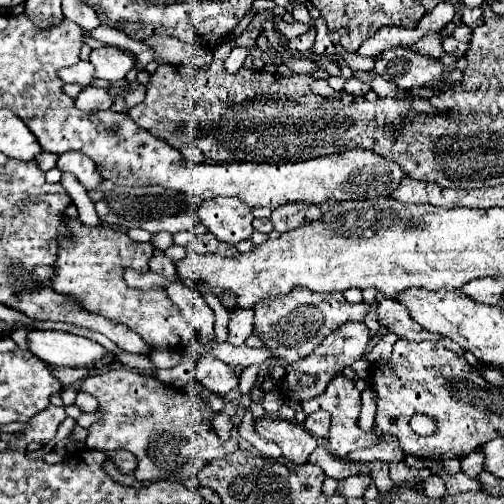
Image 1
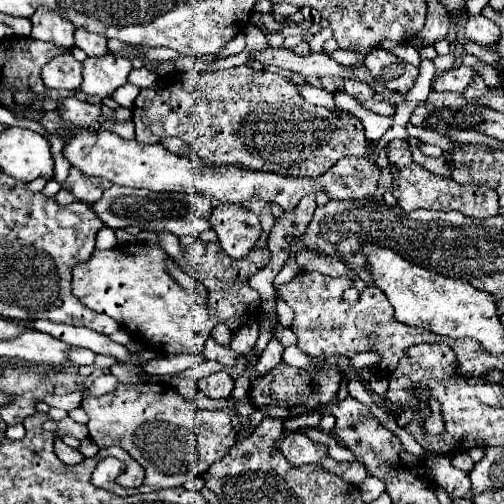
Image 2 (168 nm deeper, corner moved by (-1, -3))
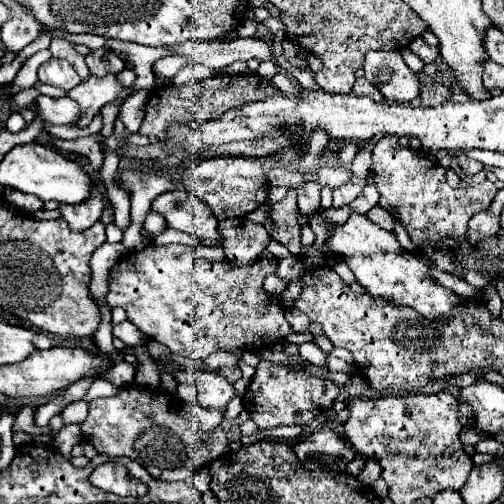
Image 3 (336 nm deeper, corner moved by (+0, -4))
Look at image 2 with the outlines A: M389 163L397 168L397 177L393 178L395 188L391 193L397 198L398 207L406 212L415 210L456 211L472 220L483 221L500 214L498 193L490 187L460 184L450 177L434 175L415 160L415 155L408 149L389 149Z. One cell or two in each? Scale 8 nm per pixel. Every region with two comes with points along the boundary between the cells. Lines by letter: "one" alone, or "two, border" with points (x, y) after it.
A: one

